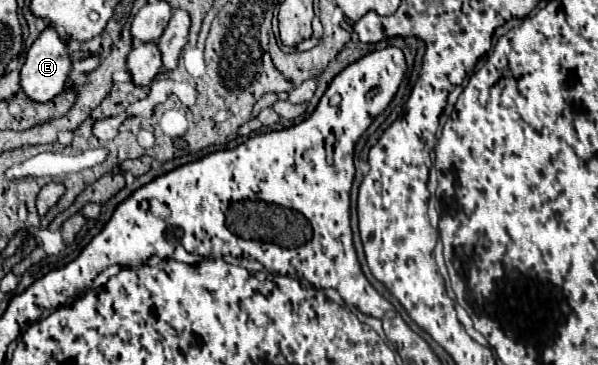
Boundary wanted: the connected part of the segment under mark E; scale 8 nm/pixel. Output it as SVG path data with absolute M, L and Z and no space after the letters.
M46 27L40 33L40 37L34 41L34 45L30 47L26 63L24 63L22 71L20 71L22 91L34 101L40 101L40 103L50 101L50 99L54 99L56 95L60 95L66 89L66 79L68 79L70 71L72 71L72 61L70 61L70 55L68 55L66 41L62 41L58 37L54 27Z

